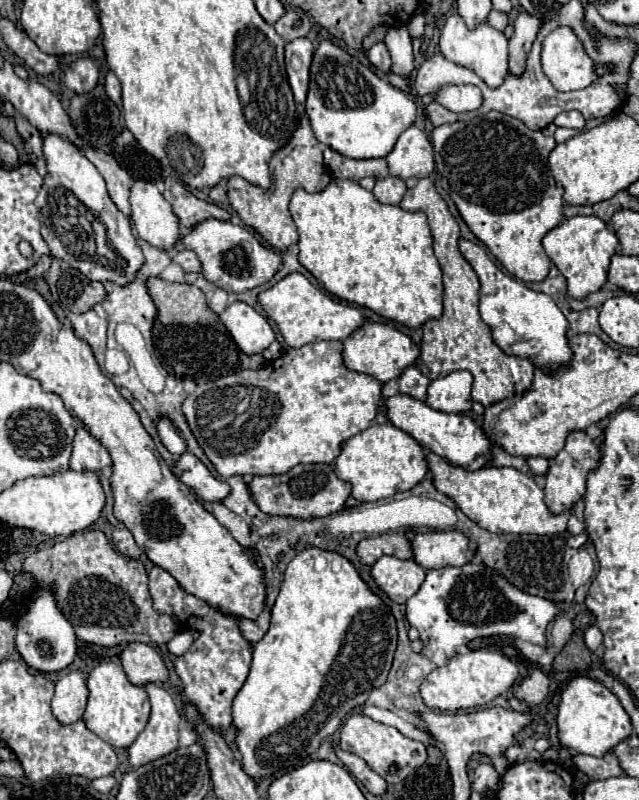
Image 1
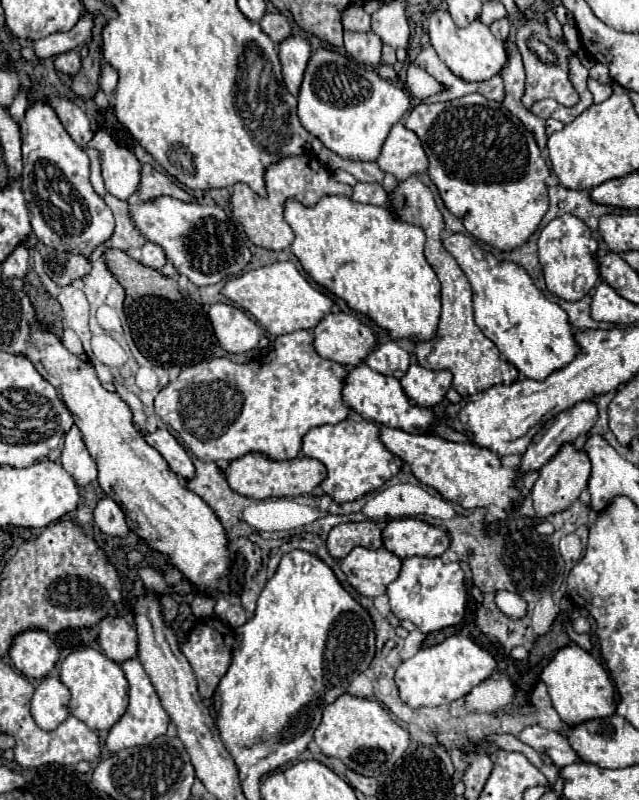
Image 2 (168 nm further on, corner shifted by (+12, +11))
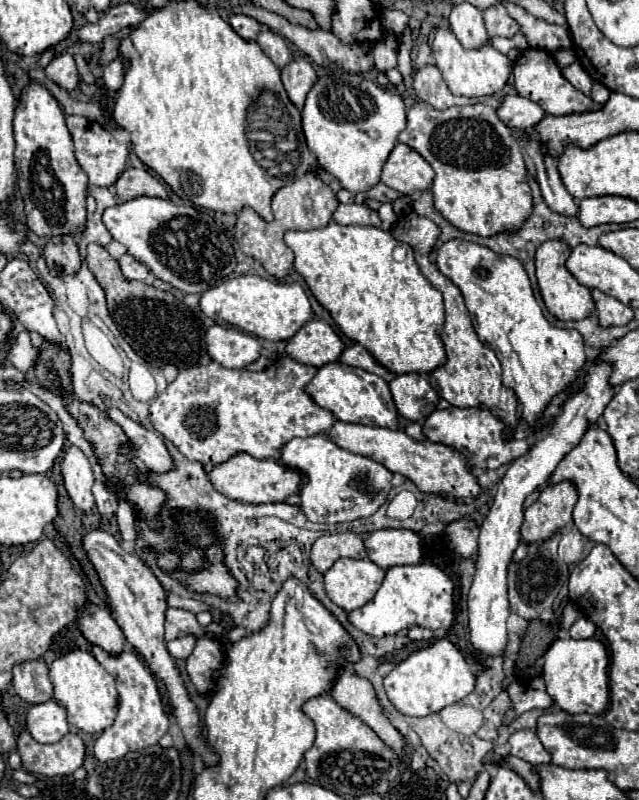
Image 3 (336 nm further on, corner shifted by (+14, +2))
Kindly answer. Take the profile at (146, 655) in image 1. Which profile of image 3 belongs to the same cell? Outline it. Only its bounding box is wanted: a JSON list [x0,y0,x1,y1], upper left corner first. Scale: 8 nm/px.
[79,602,125,656]

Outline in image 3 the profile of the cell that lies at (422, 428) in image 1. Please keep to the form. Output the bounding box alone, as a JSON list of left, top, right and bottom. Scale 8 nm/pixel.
[307,362,399,430]

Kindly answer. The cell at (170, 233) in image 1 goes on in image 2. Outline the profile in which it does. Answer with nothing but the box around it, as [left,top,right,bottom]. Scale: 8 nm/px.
[87,129,141,199]

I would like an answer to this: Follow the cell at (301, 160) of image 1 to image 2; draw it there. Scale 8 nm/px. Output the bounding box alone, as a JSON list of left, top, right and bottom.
[231,153,353,251]

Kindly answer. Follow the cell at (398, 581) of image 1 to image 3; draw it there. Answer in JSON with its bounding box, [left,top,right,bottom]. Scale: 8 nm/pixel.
[325,558,385,612]

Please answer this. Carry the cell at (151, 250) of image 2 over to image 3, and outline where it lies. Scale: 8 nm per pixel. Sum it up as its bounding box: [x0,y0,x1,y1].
[119,254,151,280]

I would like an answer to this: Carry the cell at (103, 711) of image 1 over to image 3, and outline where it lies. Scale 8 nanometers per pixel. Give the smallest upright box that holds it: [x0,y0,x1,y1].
[49,650,117,734]

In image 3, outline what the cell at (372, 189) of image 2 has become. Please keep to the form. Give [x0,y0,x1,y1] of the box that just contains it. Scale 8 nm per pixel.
[333,204,381,226]

